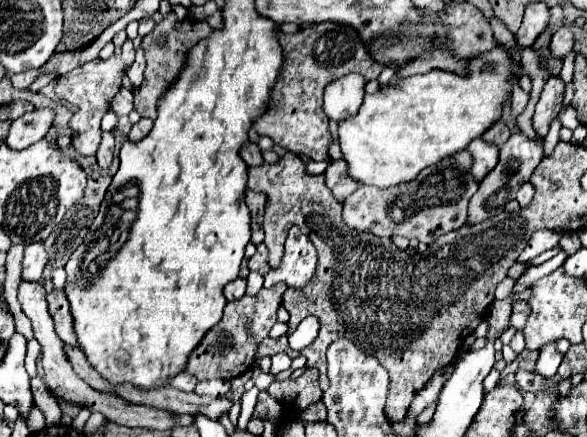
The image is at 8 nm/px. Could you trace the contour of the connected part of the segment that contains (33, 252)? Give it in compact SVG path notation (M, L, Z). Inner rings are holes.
M33 243L33 245L29 245L29 247L25 249L21 279L23 279L23 281L31 281L31 283L39 281L45 265L47 265L47 253L45 253L43 243Z

